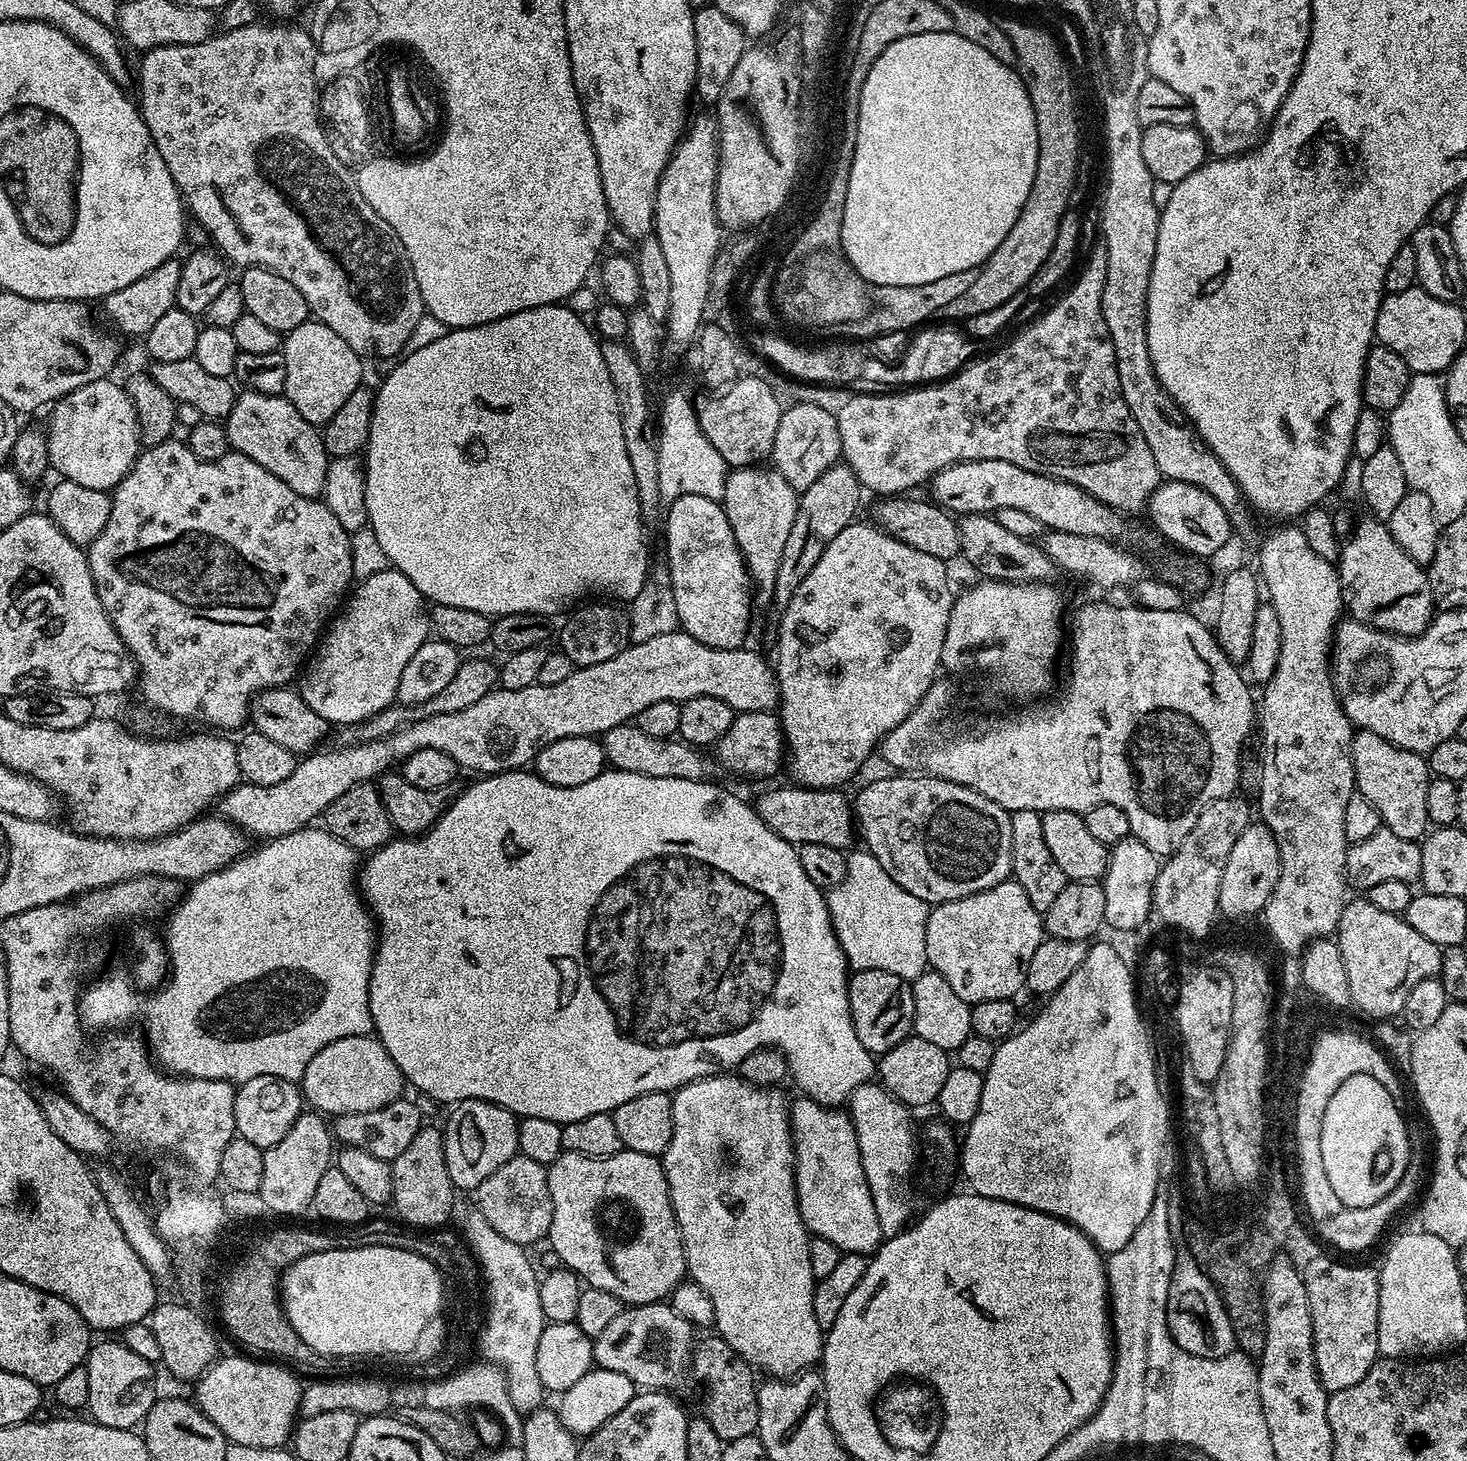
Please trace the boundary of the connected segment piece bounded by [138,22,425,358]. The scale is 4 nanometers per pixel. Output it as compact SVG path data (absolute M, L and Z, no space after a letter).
M257 22L255 24L247 24L241 28L228 28L219 34L213 35L212 39L202 42L201 44L171 44L170 46L158 46L157 48L149 48L143 53L144 56L140 60L140 96L138 95L138 107L140 116L146 122L146 126L150 130L150 138L154 138L154 146L158 146L158 154L162 154L162 162L166 162L166 170L170 170L170 178L174 178L176 187L180 189L181 197L186 205L187 211L196 215L195 223L208 233L211 243L222 253L225 261L231 262L233 265L240 264L241 269L245 268L265 268L274 274L282 274L282 278L286 278L286 282L291 282L300 293L302 298L306 298L306 306L309 313L315 319L321 320L326 326L330 326L330 330L334 330L334 334L338 334L338 338L342 338L342 342L346 342L350 346L350 350L359 352L362 356L367 354L378 354L380 356L392 356L396 358L404 351L407 339L414 331L414 326L418 320L425 314L424 303L422 302L422 294L418 290L418 282L414 282L414 270L410 266L410 262L406 258L406 250L402 246L402 242L394 234L394 230L379 216L370 206L370 202L366 202L366 198L362 198L360 187L356 184L356 177L353 169L347 168L342 162L338 162L334 150L330 150L330 142L326 142L326 134L324 133L324 125L320 114L320 92L318 91L318 77L314 74L314 62L316 61L316 43L312 41L311 31L307 27L295 28L292 22L272 22L276 24L264 24L265 22Z

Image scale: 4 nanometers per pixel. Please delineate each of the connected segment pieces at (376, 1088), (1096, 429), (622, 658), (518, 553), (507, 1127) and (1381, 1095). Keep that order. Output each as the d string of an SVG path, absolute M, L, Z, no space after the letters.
M369 1034L338 1038L338 1042L322 1046L322 1050L310 1058L310 1066L306 1066L298 1087L309 1109L335 1118L346 1114L366 1114L390 1106L390 1102L405 1095L406 1081L394 1058L386 1054L386 1046L382 1046L375 1035Z
M1096 242L1092 253L1088 256L1088 265L1084 273L1076 280L1076 285L1053 306L1044 312L1025 332L1020 332L1005 348L992 352L989 356L973 359L955 375L933 383L931 386L916 386L911 390L900 390L897 396L852 396L836 412L838 434L840 435L840 455L843 463L848 465L865 489L881 492L881 497L892 498L897 494L908 494L911 488L919 484L927 485L932 477L947 468L950 464L958 464L962 460L1001 460L1014 462L1014 466L1022 466L1022 470L1037 472L1043 476L1052 476L1055 480L1065 480L1101 500L1106 506L1117 512L1131 514L1143 513L1148 507L1148 499L1162 482L1158 465L1154 462L1154 454L1150 454L1150 446L1146 446L1146 438L1142 438L1142 430L1138 430L1138 422L1134 422L1134 414L1124 401L1122 386L1118 382L1118 366L1114 354L1114 342L1110 342L1110 330L1106 330L1106 318L1102 318L1102 290L1106 286L1106 266L1108 255L1106 246Z
M677 630L670 634L654 634L654 638L646 638L646 642L641 644L632 642L628 647L623 648L614 658L610 658L606 662L598 662L594 666L586 666L585 668L576 668L570 674L570 678L558 682L558 686L542 686L541 684L531 684L522 690L506 690L497 687L486 695L479 702L474 702L474 706L466 706L466 710L454 710L454 714L434 714L427 716L424 720L415 720L413 724L409 724L407 728L401 728L395 736L389 736L387 740L369 740L367 742L356 742L351 746L353 748L342 748L338 752L320 752L313 751L311 754L305 755L299 761L294 770L294 774L290 774L290 778L278 782L278 786L254 786L253 784L239 783L236 787L227 792L225 796L220 797L218 801L219 815L223 816L232 824L239 824L240 828L249 837L264 836L265 841L276 840L280 836L286 834L294 834L298 830L309 827L313 822L319 821L323 817L324 811L330 806L330 802L334 802L334 798L339 798L341 794L346 794L346 790L350 790L350 786L355 784L367 784L375 781L381 774L389 771L393 767L392 764L397 761L402 762L410 754L414 754L414 750L426 750L433 748L434 750L442 750L442 754L450 754L450 758L454 758L454 762L461 769L469 768L470 771L476 772L472 774L495 774L497 772L514 772L523 769L525 766L531 765L535 761L537 752L541 748L550 746L550 742L558 742L558 738L570 738L571 736L594 736L603 737L606 730L610 730L619 724L627 724L635 721L636 715L642 710L646 710L646 706L650 706L653 702L670 702L671 700L683 702L690 698L722 698L722 702L726 702L726 706L730 706L733 712L739 714L742 712L770 712L777 707L780 698L780 689L776 682L776 673L773 665L768 664L756 652L751 652L751 647L731 648L730 650L722 650L714 646L706 646L702 642L698 642L698 638L694 638L690 633L683 630Z
M563 303L547 304L530 310L522 310L518 314L510 314L506 318L498 318L494 322L486 322L482 326L451 329L445 334L444 338L430 343L430 346L425 346L414 351L414 353L397 359L393 363L397 364L389 370L388 377L381 382L380 389L378 387L375 389L368 446L362 456L368 524L374 530L374 534L377 535L378 546L382 546L385 551L389 565L395 571L406 574L406 578L410 578L410 582L414 582L414 586L421 596L427 598L433 605L462 606L465 610L478 610L490 618L505 616L506 614L522 614L523 612L549 614L548 612L560 612L563 608L569 607L568 609L571 609L573 605L583 601L585 598L611 598L616 602L631 602L634 598L638 598L642 586L650 578L648 544L644 541L646 525L640 516L638 490L634 482L634 469L630 467L630 458L626 458L626 441L622 439L622 422L620 421L620 411L618 410L618 398L614 394L614 382L610 380L610 370L606 370L606 358L602 358L601 341L598 339L597 333L589 325L588 329L570 309L564 307L568 306Z
M485 1100L459 1101L449 1112L448 1121L442 1124L446 1170L453 1189L475 1190L498 1166L506 1166L519 1153L520 1120L510 1110Z
M1359 1072L1350 1078L1346 1078L1346 1082L1342 1082L1342 1086L1338 1086L1338 1090L1334 1090L1334 1094L1330 1098L1330 1106L1326 1106L1326 1114L1322 1118L1320 1141L1322 1142L1322 1166L1326 1166L1326 1177L1330 1180L1330 1187L1338 1194L1343 1207L1374 1206L1374 1202L1378 1202L1378 1198L1386 1198L1386 1194L1390 1194L1390 1190L1394 1190L1394 1186L1398 1186L1398 1182L1404 1177L1410 1159L1410 1153L1408 1153L1408 1128L1404 1125L1404 1116L1400 1113L1400 1108L1396 1103L1398 1103L1397 1097L1392 1096L1390 1090L1386 1090L1386 1086L1382 1086L1382 1082L1378 1082L1378 1078L1367 1076L1365 1072Z

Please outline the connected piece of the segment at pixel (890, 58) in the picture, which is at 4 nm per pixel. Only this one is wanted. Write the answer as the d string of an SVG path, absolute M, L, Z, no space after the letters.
M955 30L951 32L931 32L930 34L914 34L910 38L898 38L898 42L890 42L882 54L870 66L870 70L864 79L864 85L860 91L860 105L858 106L857 122L857 144L854 150L853 165L850 167L849 189L846 190L845 212L842 214L842 220L838 225L839 247L842 249L842 256L848 260L852 268L862 278L876 283L878 286L922 286L923 283L937 281L948 274L955 274L959 271L970 270L971 268L979 269L984 261L992 255L992 251L1004 241L1006 234L1014 226L1014 222L1020 217L1020 211L1024 209L1026 198L1030 194L1030 186L1034 186L1034 174L1038 163L1038 126L1034 122L1034 106L1030 102L1030 94L1024 85L1024 79L1020 77L1019 71L1012 64L1003 64L990 50L982 50L982 46L974 46L966 38L962 38Z

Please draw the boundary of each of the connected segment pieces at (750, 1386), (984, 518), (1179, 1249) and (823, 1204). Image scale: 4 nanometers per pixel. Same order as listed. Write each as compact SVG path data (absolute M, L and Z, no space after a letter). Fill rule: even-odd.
M718 1334L708 1336L697 1341L692 1353L691 1369L694 1370L697 1378L703 1382L706 1388L706 1400L704 1402L703 1417L713 1426L714 1432L720 1440L728 1443L751 1436L757 1428L757 1390L758 1382L754 1380L755 1369L742 1358L740 1354L729 1343L725 1342Z
M969 512L961 515L960 526L960 556L968 559L972 568L977 568L981 577L990 580L1007 580L1017 584L1034 584L1048 582L1052 575L1058 572L1056 563L1044 553L1039 543L1026 537L1010 534L1010 531L996 521L995 515L983 512Z
M1186 1238L1175 1241L1174 1270L1167 1290L1167 1326L1178 1346L1194 1357L1225 1357L1237 1347L1233 1324L1220 1292L1196 1260Z
M800 1098L790 1108L792 1146L796 1149L796 1197L802 1214L802 1222L815 1238L826 1238L834 1242L841 1253L857 1252L860 1256L871 1257L885 1239L878 1226L878 1214L874 1210L874 1198L862 1170L862 1158L858 1154L858 1140L854 1134L852 1118L840 1108L824 1108L818 1102Z

